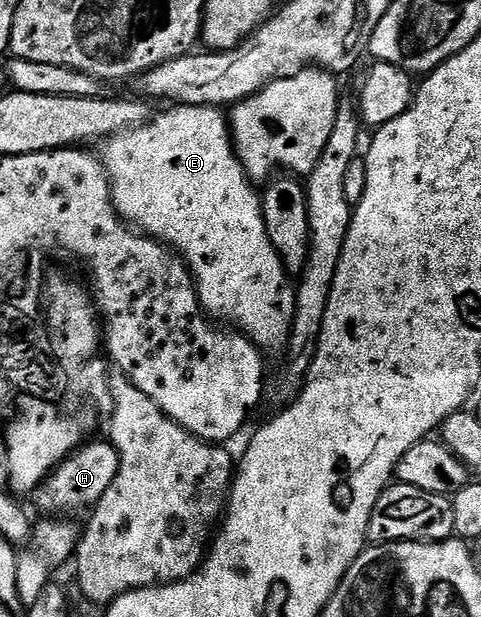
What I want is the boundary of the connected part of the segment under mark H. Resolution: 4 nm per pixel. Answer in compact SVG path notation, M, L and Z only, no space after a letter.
M101 438L94 444L82 443L77 451L73 452L52 472L46 476L44 482L31 493L31 500L45 518L69 518L72 512L81 512L92 509L107 494L107 486L115 482L115 474L119 470L117 451L108 439Z

